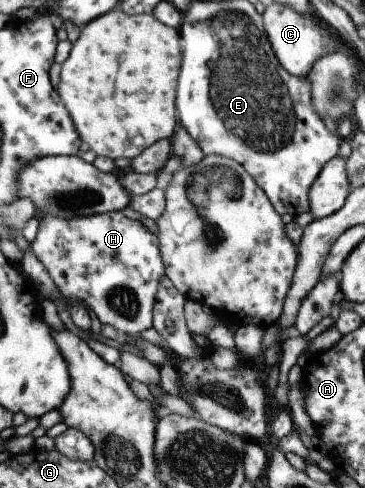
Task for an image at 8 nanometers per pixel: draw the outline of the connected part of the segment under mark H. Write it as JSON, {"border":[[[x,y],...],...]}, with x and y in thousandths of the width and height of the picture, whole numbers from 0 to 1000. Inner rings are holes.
{"border":[[[329,432],[290,434],[241,445],[121,443],[107,455],[104,475],[88,496],[90,518],[132,551],[175,613],[195,617],[197,605],[225,605],[236,629],[263,645],[277,666],[307,666],[332,684],[378,686],[422,670],[425,625],[436,615],[438,576],[449,564],[449,527],[438,490],[384,451],[342,445]]]}

